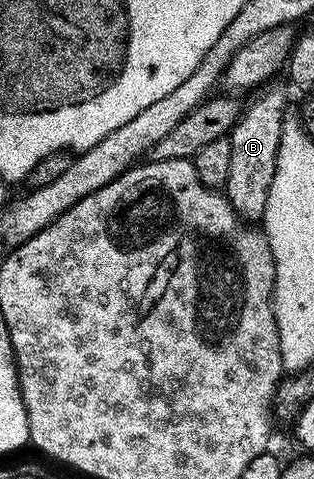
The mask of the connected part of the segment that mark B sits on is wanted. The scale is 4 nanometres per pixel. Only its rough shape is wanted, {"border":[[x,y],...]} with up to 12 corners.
{"border":[[284,94],[244,107],[227,135],[223,193],[238,218],[260,219],[278,160]]}

